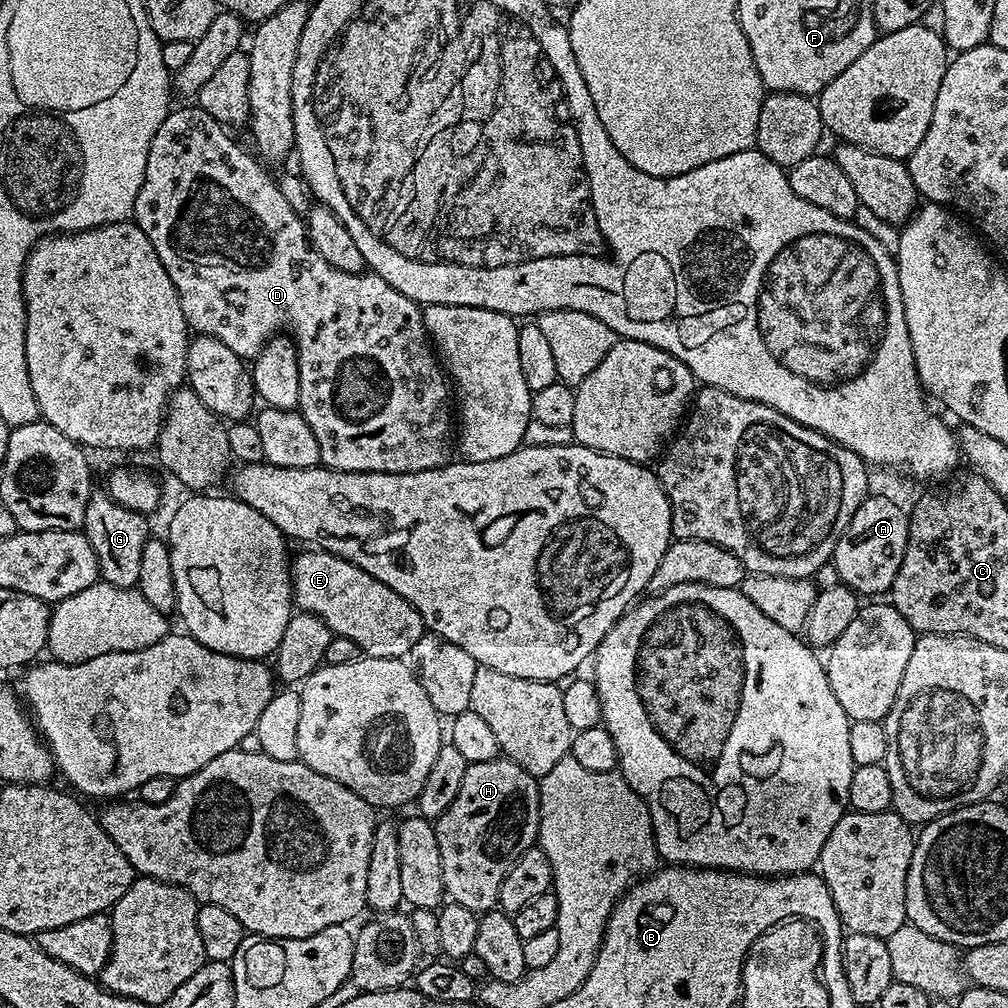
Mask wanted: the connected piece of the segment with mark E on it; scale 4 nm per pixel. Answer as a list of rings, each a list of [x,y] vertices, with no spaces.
[[[304,550],[290,564],[292,598],[302,612],[313,612],[332,631],[333,636],[350,638],[365,656],[404,658],[411,653],[414,642],[425,635],[424,619],[390,586],[378,582],[366,570],[346,562],[333,552]]]

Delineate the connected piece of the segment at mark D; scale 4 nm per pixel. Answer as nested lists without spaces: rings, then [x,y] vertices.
[[[198,106],[192,108],[176,108],[173,107],[167,118],[162,122],[162,126],[158,126],[158,134],[154,134],[154,142],[150,142],[150,154],[146,158],[146,178],[142,182],[142,190],[138,190],[138,198],[132,207],[132,216],[134,222],[142,230],[142,234],[146,234],[146,238],[150,238],[150,246],[154,246],[154,254],[158,254],[158,258],[162,262],[162,266],[166,266],[166,274],[170,274],[170,282],[174,282],[174,290],[178,290],[178,298],[182,302],[182,314],[186,318],[189,329],[193,333],[209,336],[210,338],[218,338],[218,342],[230,346],[230,350],[234,350],[234,354],[238,354],[241,360],[251,362],[255,360],[257,354],[264,349],[265,344],[272,339],[273,336],[283,333],[287,330],[292,339],[296,341],[296,353],[298,354],[298,370],[300,371],[300,415],[306,418],[306,422],[310,426],[310,430],[314,430],[314,438],[318,438],[318,446],[320,447],[320,464],[326,468],[333,468],[335,472],[393,472],[394,474],[402,474],[403,472],[421,472],[422,470],[434,470],[441,468],[444,464],[449,463],[451,452],[454,452],[454,412],[448,409],[448,404],[444,399],[450,396],[450,384],[446,379],[446,373],[442,367],[441,361],[438,359],[437,353],[434,351],[433,345],[428,338],[428,331],[424,328],[424,313],[421,305],[415,300],[406,298],[406,294],[402,294],[398,290],[394,290],[394,286],[390,286],[382,279],[381,276],[373,274],[371,271],[363,272],[347,272],[346,270],[338,270],[334,266],[330,266],[330,262],[326,262],[321,258],[314,249],[312,249],[312,241],[308,239],[305,221],[290,208],[290,204],[282,196],[282,190],[279,189],[277,181],[272,180],[272,176],[267,172],[269,169],[251,151],[240,152],[240,148],[227,136],[225,125],[219,124],[214,117],[206,114],[206,110],[202,110]]]

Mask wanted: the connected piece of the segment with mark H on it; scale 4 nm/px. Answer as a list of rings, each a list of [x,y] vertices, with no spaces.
[[[507,758],[469,764],[466,778],[462,778],[462,790],[458,790],[458,798],[454,798],[440,819],[435,821],[447,899],[477,914],[493,911],[500,902],[498,890],[502,890],[502,878],[506,878],[512,863],[537,843],[539,825],[540,785],[537,777],[531,776],[522,770],[522,766]]]

